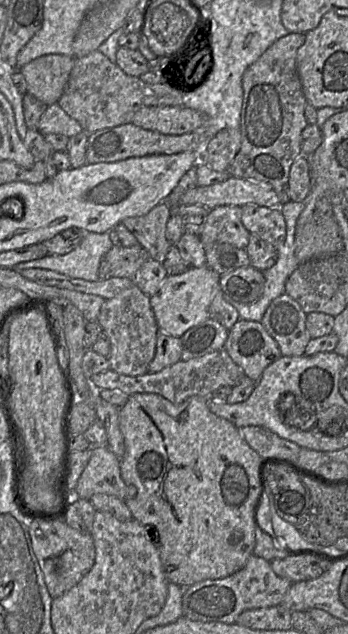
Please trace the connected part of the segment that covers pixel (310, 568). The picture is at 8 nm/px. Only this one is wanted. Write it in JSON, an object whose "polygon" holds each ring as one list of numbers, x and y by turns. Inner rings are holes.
{"polygon":[[314,551,293,552,270,561,272,570,292,583,315,579,331,565,332,559,326,553]]}

